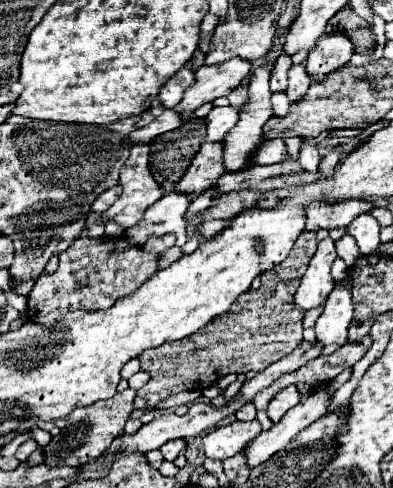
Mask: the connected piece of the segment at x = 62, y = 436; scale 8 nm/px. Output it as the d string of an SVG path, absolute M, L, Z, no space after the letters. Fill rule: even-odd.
M127 388L125 392L117 392L111 400L99 400L87 408L75 408L75 412L67 416L67 422L73 422L73 424L63 428L43 448L43 464L45 466L75 466L75 464L87 464L97 460L109 448L109 444L123 434L123 426L133 410L135 396L137 396L135 390Z

